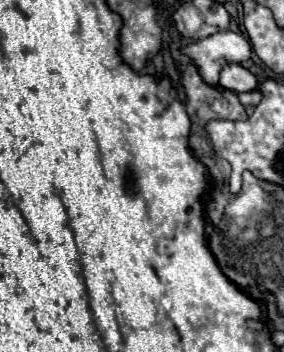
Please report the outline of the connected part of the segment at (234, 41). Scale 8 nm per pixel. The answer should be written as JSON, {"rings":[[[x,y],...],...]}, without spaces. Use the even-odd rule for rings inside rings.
{"rings":[[[227,30],[181,46],[181,54],[191,58],[209,86],[217,86],[221,68],[227,62],[245,62],[251,56],[251,44],[243,34]]]}

